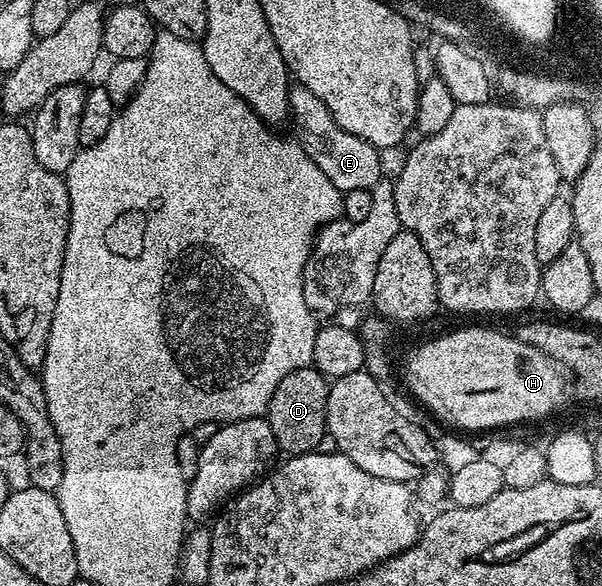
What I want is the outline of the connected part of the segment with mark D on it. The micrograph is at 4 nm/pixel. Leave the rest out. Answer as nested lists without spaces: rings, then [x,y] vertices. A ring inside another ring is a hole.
[[[311,365],[290,372],[290,376],[284,377],[278,388],[274,388],[274,396],[270,396],[266,417],[274,432],[276,445],[285,455],[313,453],[319,447],[316,445],[322,440],[325,441],[328,429],[326,400],[329,385],[329,379]]]

